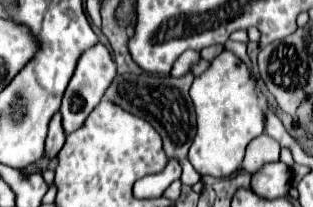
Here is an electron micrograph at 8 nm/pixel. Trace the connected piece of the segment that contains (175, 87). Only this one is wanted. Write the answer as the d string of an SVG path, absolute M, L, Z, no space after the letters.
M123 74L113 80L109 90L105 92L105 98L111 102L119 104L121 108L129 110L135 116L143 116L163 138L163 148L169 158L181 160L181 182L183 184L197 184L201 176L195 172L195 168L187 160L189 144L193 142L195 136L195 126L197 126L197 116L193 112L193 102L189 100L189 88L193 82L193 74L185 74L183 78L173 78L173 76L151 76L151 74Z

